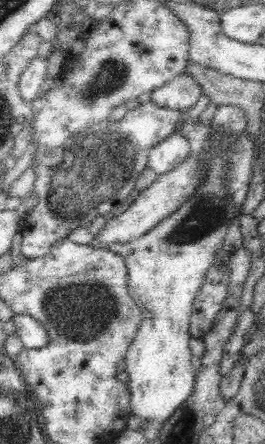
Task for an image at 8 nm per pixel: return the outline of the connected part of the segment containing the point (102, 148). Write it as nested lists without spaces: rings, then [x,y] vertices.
[[[152,101],[139,103],[122,119],[93,124],[62,148],[39,156],[33,186],[39,202],[20,226],[20,254],[28,259],[43,256],[57,239],[67,237],[76,226],[87,227],[97,215],[107,219],[123,212],[136,196],[135,181],[146,167],[151,148],[174,133],[181,113],[179,109],[160,107]]]

